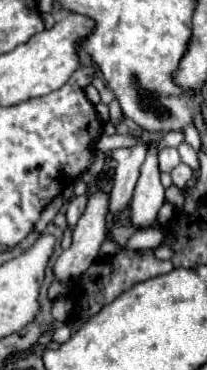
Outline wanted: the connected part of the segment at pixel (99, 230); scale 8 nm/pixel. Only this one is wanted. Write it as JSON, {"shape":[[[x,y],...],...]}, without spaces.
{"shape":[[[97,190],[89,198],[87,210],[73,230],[71,248],[65,250],[53,266],[53,276],[57,282],[69,282],[73,280],[73,276],[81,276],[95,262],[95,258],[99,258],[99,248],[107,238],[105,234],[107,204],[109,196],[101,190]]]}

